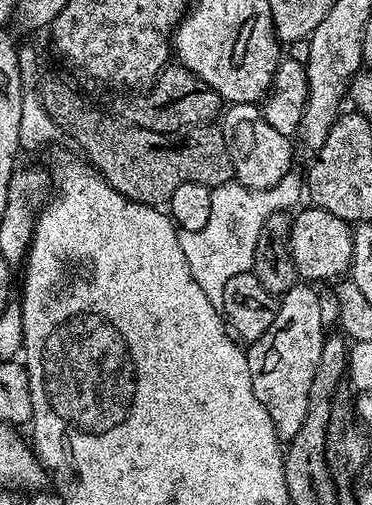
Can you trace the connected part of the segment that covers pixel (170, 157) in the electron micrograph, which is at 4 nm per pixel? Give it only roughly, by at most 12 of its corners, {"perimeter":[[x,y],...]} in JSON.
{"perimeter":[[38,93],[59,133],[130,201],[164,206],[184,182],[233,179],[219,127],[174,135]]}

